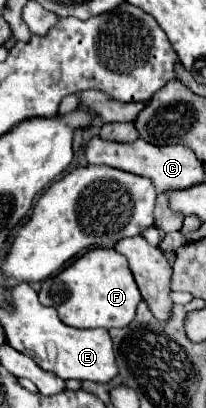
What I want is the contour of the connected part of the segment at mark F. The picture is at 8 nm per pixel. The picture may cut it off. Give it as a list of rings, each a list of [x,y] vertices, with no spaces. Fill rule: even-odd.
[[[101,247],[87,251],[85,255],[77,257],[69,267],[65,267],[59,275],[45,279],[41,283],[39,301],[43,305],[55,307],[59,319],[69,327],[111,329],[113,319],[117,319],[117,327],[125,327],[133,321],[135,309],[141,301],[141,293],[129,271],[125,255],[117,253],[115,249]]]

